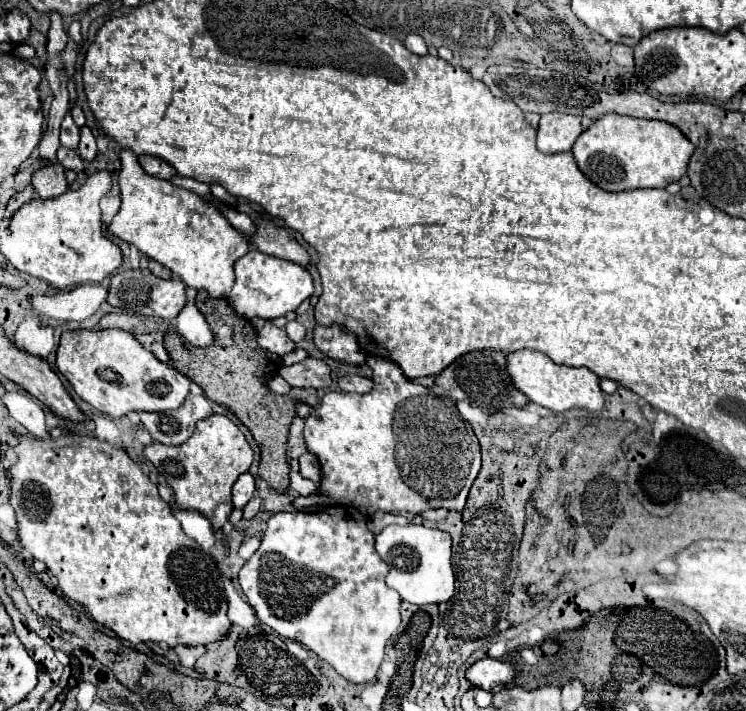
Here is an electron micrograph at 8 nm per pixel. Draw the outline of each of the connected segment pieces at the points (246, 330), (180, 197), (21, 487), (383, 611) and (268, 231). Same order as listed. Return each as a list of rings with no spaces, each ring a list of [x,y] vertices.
[[[235,316],[235,342],[231,346],[209,346],[195,348],[189,346],[179,334],[165,336],[165,348],[173,360],[173,366],[185,374],[189,380],[199,384],[205,396],[219,406],[233,412],[253,434],[255,442],[261,448],[259,476],[277,492],[285,492],[289,486],[289,460],[287,460],[287,434],[291,420],[295,418],[293,396],[281,396],[267,388],[269,366],[277,364],[271,360],[271,354],[257,344],[257,332],[251,322]]]
[[[129,148],[121,150],[121,208],[107,226],[109,234],[137,246],[145,256],[177,274],[187,286],[205,290],[211,298],[227,298],[235,282],[233,262],[247,252],[249,242],[227,222],[217,206],[167,180],[145,174],[133,158],[137,156]]]
[[[68,433],[67,436],[59,436],[59,438],[49,436],[45,440],[33,436],[33,434],[17,436],[17,438],[19,438],[19,444],[13,446],[13,450],[17,452],[17,464],[9,470],[13,476],[11,506],[17,510],[17,524],[19,524],[17,534],[21,538],[21,544],[31,552],[31,556],[35,560],[45,562],[47,570],[59,578],[59,586],[67,598],[85,606],[95,622],[111,628],[119,638],[123,638],[131,644],[165,642],[169,648],[175,648],[179,644],[207,646],[207,644],[213,644],[213,642],[219,642],[225,638],[225,634],[231,628],[231,622],[227,618],[227,596],[225,596],[225,588],[221,584],[217,566],[213,566],[211,556],[205,554],[203,550],[199,550],[199,544],[183,532],[179,520],[171,512],[171,506],[159,496],[157,484],[151,482],[151,478],[139,468],[137,462],[133,462],[129,458],[129,454],[125,450],[113,448],[105,440],[97,440],[93,436],[76,433]]]
[[[329,506],[329,508],[323,508],[321,512],[279,512],[279,514],[273,514],[269,518],[269,528],[263,536],[263,542],[261,542],[261,548],[247,560],[247,564],[241,568],[239,572],[239,584],[241,584],[241,590],[243,594],[247,596],[249,604],[255,608],[259,620],[267,626],[271,626],[279,636],[283,638],[289,638],[289,640],[297,640],[301,642],[303,646],[307,646],[311,652],[315,652],[321,660],[329,662],[343,678],[351,680],[351,682],[371,682],[383,662],[383,656],[385,656],[385,644],[387,640],[395,634],[395,630],[399,628],[401,624],[401,614],[399,614],[399,608],[401,608],[401,598],[395,590],[391,590],[387,584],[385,584],[385,576],[389,572],[387,564],[381,560],[381,556],[377,554],[375,550],[375,536],[373,532],[367,528],[367,522],[365,522],[365,516],[355,510],[355,508],[349,508],[349,506]]]
[[[265,218],[255,220],[255,226],[257,226],[257,232],[249,238],[249,242],[257,246],[259,252],[297,262],[301,266],[309,264],[309,254],[301,244],[297,244],[297,240],[291,236],[287,228],[277,226],[275,222]]]

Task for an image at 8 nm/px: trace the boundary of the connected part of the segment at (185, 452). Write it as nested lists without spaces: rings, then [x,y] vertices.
[[[213,414],[207,420],[201,420],[193,436],[181,446],[163,446],[151,442],[145,446],[143,456],[157,468],[165,482],[173,488],[175,504],[183,510],[197,510],[209,518],[215,530],[219,530],[231,510],[231,488],[239,474],[247,472],[253,462],[253,450],[245,440],[245,434],[223,414]]]

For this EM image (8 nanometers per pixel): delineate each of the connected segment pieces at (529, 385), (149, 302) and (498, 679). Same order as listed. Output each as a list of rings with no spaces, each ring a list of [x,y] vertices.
[[[517,350],[507,354],[505,372],[515,390],[519,390],[529,402],[535,402],[547,410],[563,412],[569,408],[585,408],[589,412],[601,412],[605,406],[605,394],[599,388],[599,376],[595,376],[589,368],[573,368],[573,366],[559,366],[551,362],[543,352],[537,350]]]
[[[121,270],[111,276],[111,286],[107,294],[107,302],[111,306],[143,314],[143,316],[157,316],[163,320],[173,320],[185,306],[185,284],[175,280],[161,280],[153,276],[149,270]]]
[[[483,658],[465,672],[465,678],[471,682],[471,686],[483,688],[487,692],[499,692],[499,688],[505,688],[513,676],[513,668],[495,658]]]

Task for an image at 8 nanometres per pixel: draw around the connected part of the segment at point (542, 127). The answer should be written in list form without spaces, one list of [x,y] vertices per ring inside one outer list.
[[[561,112],[543,114],[537,128],[537,146],[543,154],[569,152],[581,132],[583,126],[579,116]]]

